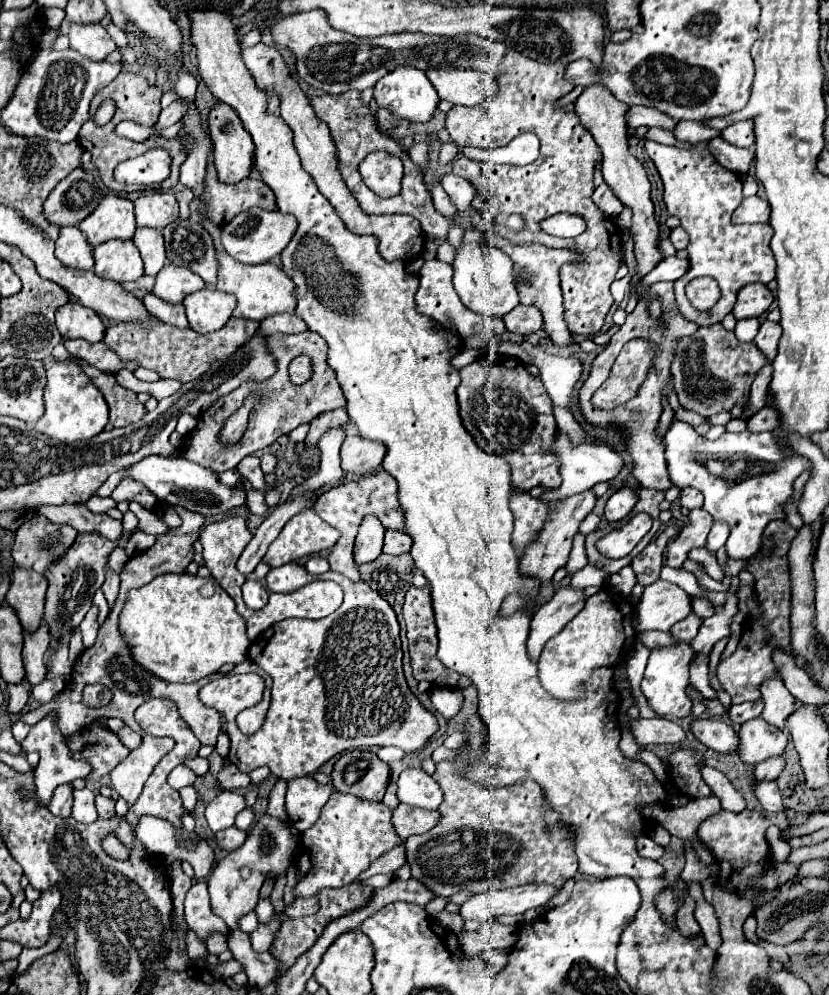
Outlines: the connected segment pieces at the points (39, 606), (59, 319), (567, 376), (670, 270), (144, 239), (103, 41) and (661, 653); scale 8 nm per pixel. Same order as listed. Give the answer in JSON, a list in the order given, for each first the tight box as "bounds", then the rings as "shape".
[{"bounds":[6,567,48,633],"shape":[[[16,567],[12,573],[6,601],[16,611],[26,633],[36,631],[42,623],[46,587],[48,587],[46,577],[36,571],[26,571]]]},{"bounds":[56,303,104,341],"shape":[[[66,303],[56,311],[56,327],[64,339],[86,339],[102,341],[104,323],[96,311],[82,303]]]},{"bounds":[518,341,582,409],"shape":[[[520,341],[518,345],[522,347],[522,351],[530,353],[534,365],[540,369],[540,375],[544,375],[540,379],[542,379],[548,395],[552,397],[554,405],[562,405],[568,409],[570,397],[574,391],[574,383],[580,379],[580,371],[582,371],[578,357],[550,355],[528,341]]]},{"bounds":[640,257,688,287],"shape":[[[664,257],[640,283],[644,287],[652,287],[658,281],[676,281],[688,271],[688,259],[678,259],[678,257]]]},{"bounds":[132,227,166,275],"shape":[[[138,227],[132,241],[140,249],[140,255],[144,261],[144,273],[156,275],[164,267],[164,261],[166,261],[162,231],[150,229],[150,227]]]},{"bounds":[70,25,116,61],"shape":[[[70,25],[70,47],[90,61],[106,61],[108,53],[116,51],[116,43],[112,37],[106,33],[102,25]]]},{"bounds":[642,613,702,717],"shape":[[[690,613],[686,619],[682,619],[680,623],[676,623],[670,633],[678,639],[676,647],[664,647],[664,649],[656,649],[650,653],[646,671],[644,671],[644,679],[642,679],[642,693],[650,705],[650,709],[660,715],[660,717],[688,717],[692,711],[692,701],[686,695],[686,685],[688,685],[688,669],[690,669],[690,661],[694,657],[694,651],[690,649],[690,641],[696,637],[698,627],[700,627],[702,619],[698,619],[694,613]]]}]

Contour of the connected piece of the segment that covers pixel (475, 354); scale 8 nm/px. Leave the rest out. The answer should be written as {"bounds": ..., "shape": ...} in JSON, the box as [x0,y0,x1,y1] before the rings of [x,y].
{"bounds":[452,349,480,369],"shape":[[[462,349],[462,351],[452,359],[452,365],[454,365],[456,369],[462,369],[462,367],[474,363],[478,357],[480,357],[480,351],[478,351],[478,349]]]}

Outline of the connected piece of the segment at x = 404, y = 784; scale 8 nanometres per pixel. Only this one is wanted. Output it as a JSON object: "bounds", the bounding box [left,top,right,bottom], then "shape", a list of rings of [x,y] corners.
{"bounds":[398,769,442,809],"shape":[[[406,769],[398,779],[398,799],[422,809],[438,809],[442,803],[442,791],[424,769]]]}

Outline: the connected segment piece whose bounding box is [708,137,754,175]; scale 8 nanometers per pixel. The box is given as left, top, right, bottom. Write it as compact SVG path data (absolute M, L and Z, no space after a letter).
M716 137L716 139L710 139L708 141L708 149L712 153L712 157L724 165L726 169L734 171L734 173L740 173L740 175L746 175L748 169L750 169L750 163L754 159L754 153L750 149L740 149L740 147L734 147L730 143L726 143L722 137Z

